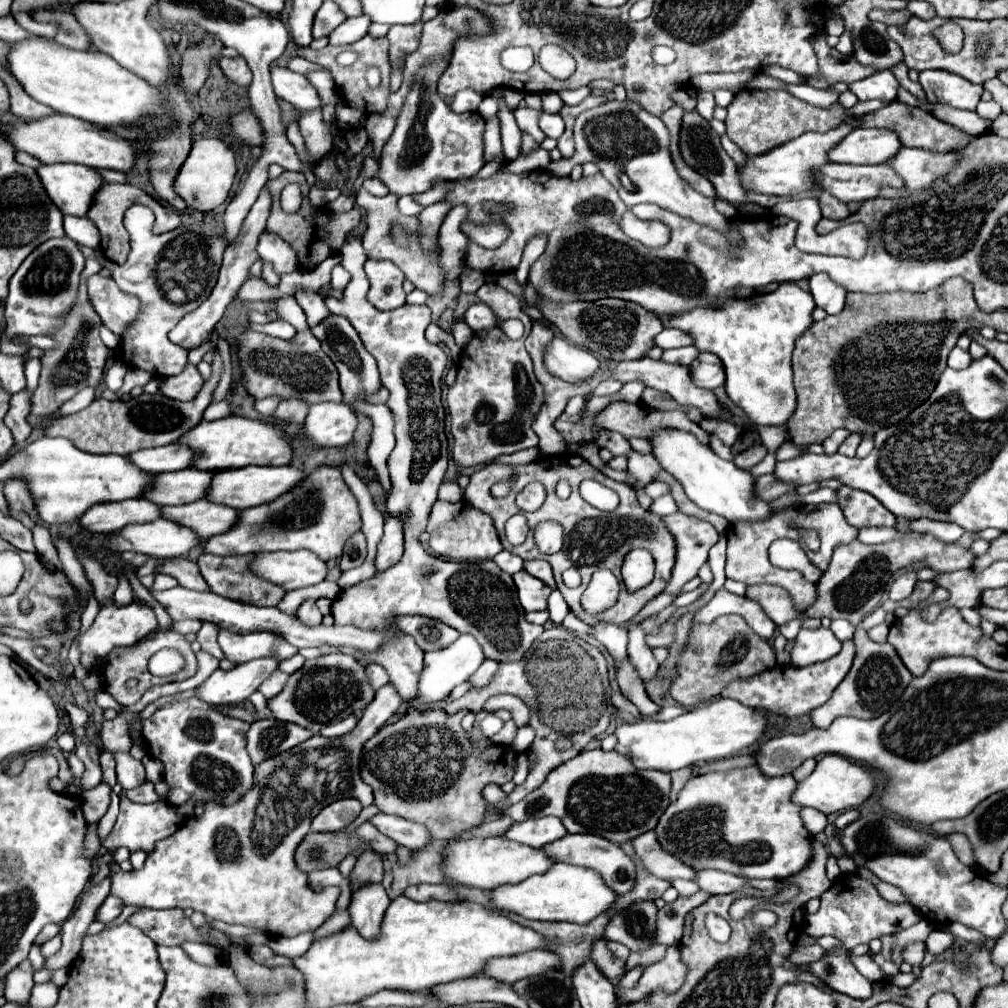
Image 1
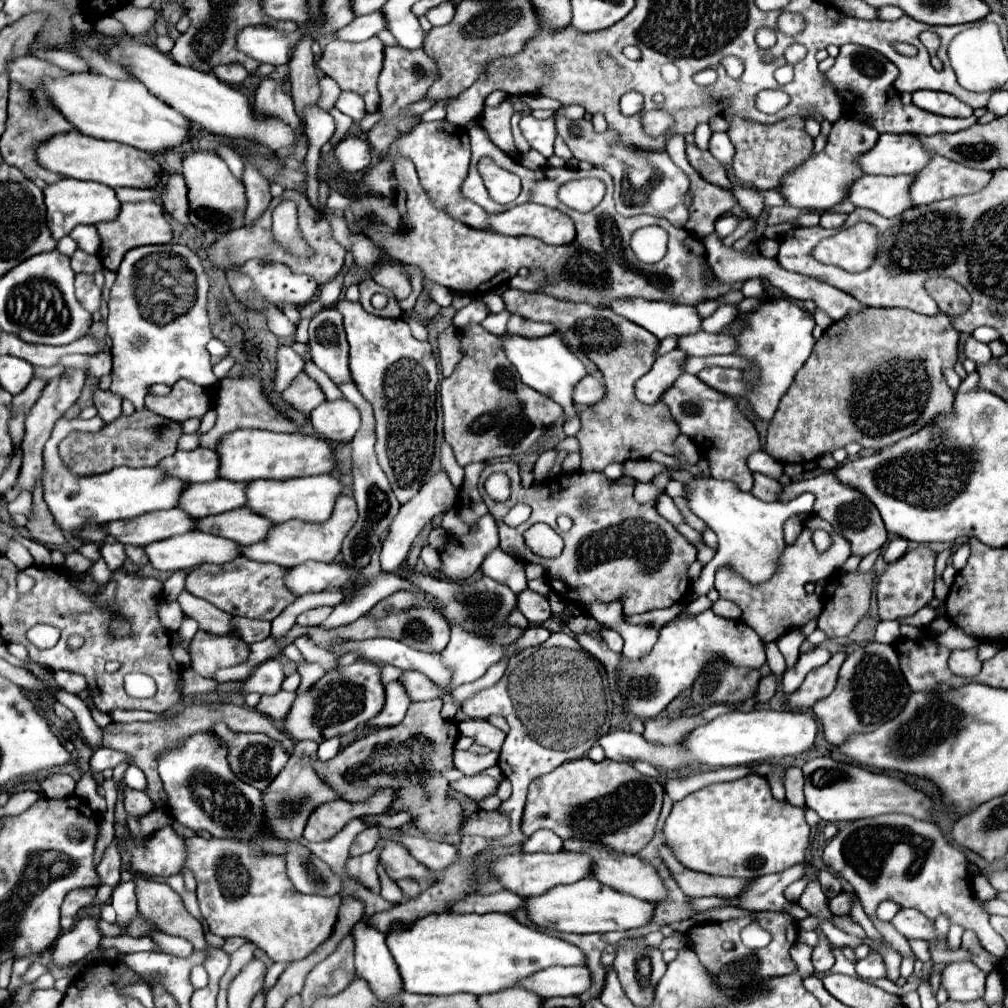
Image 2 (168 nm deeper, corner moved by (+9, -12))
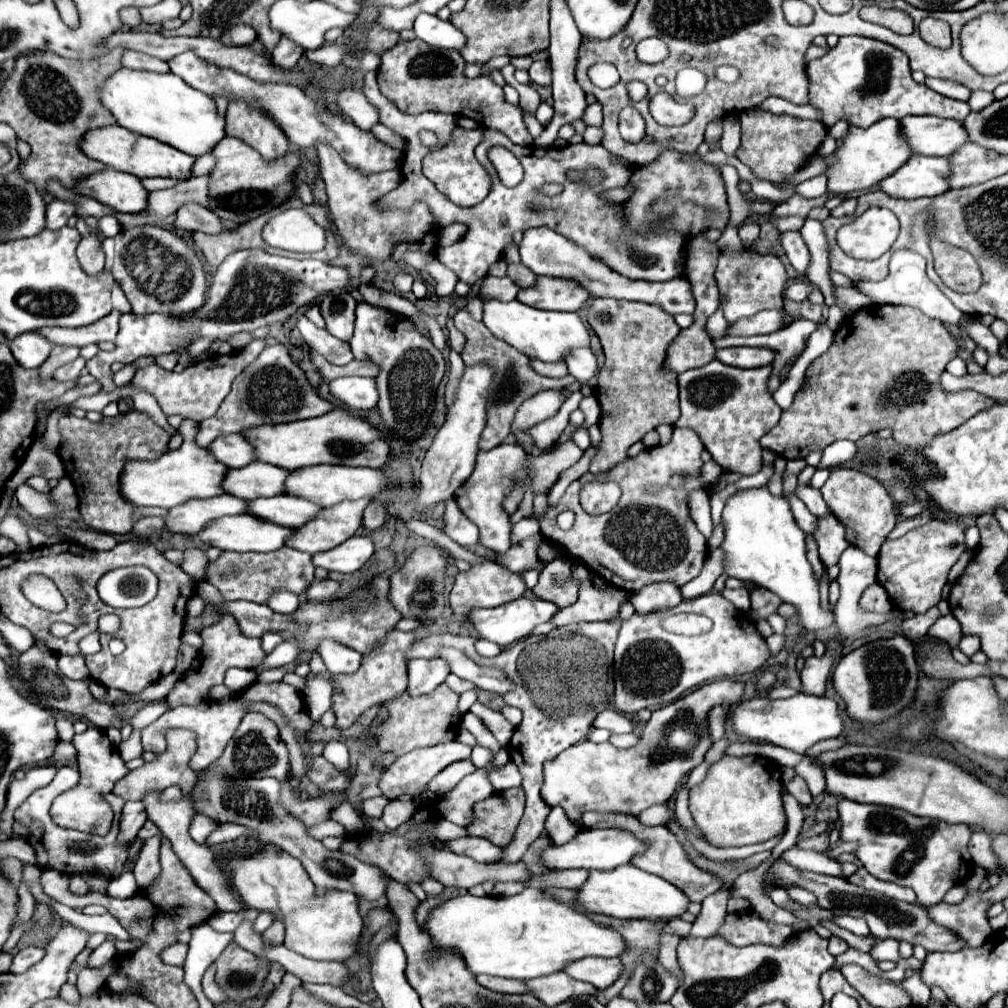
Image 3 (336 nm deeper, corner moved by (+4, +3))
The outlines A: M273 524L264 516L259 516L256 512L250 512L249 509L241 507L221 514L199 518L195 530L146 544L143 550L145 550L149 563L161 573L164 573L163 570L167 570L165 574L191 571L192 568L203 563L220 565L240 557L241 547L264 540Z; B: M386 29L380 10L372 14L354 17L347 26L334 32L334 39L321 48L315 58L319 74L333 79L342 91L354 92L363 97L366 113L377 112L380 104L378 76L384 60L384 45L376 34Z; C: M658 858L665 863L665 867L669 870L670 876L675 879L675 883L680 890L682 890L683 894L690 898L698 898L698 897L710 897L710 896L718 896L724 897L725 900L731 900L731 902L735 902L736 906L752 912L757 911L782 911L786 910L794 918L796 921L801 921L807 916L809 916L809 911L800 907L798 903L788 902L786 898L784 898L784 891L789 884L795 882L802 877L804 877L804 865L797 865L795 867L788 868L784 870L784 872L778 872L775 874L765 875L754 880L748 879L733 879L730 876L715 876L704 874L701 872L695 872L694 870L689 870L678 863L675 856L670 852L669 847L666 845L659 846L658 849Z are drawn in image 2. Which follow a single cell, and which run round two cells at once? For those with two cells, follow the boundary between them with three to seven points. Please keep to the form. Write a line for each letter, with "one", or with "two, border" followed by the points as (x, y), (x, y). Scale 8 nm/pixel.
A: two, border (195, 530), (225, 537), (241, 546)
B: two, border (375, 36), (373, 35), (356, 42), (333, 39)
C: two, border (752, 880), (735, 895), (724, 897)

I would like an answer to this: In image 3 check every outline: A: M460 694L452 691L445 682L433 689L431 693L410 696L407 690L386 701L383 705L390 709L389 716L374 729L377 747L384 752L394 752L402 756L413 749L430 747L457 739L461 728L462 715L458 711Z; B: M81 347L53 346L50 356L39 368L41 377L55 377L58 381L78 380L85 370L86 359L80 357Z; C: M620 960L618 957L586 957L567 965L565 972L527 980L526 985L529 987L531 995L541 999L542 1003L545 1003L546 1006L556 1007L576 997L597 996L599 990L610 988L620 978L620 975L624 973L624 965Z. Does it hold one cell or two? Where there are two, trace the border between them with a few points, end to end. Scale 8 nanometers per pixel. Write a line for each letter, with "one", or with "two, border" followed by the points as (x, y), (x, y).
A: one
B: two, border (79, 356), (62, 364), (53, 373), (53, 376)
C: two, border (564, 972), (580, 980), (589, 981), (598, 990)

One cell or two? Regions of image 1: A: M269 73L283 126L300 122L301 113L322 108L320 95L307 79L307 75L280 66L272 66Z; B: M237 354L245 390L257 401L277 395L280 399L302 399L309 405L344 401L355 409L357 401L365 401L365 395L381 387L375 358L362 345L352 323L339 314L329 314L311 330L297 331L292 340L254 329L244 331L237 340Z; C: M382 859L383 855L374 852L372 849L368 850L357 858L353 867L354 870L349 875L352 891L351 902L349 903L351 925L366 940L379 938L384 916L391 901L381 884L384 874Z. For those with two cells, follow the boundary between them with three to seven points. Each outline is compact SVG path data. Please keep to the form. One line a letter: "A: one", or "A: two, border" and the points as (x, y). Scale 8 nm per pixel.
A: two, border (277, 98), (280, 97), (293, 104), (301, 112)
B: two, border (311, 330), (320, 347), (337, 370), (338, 385), (342, 392), (343, 400)
C: two, border (380, 883), (363, 885), (352, 894)

